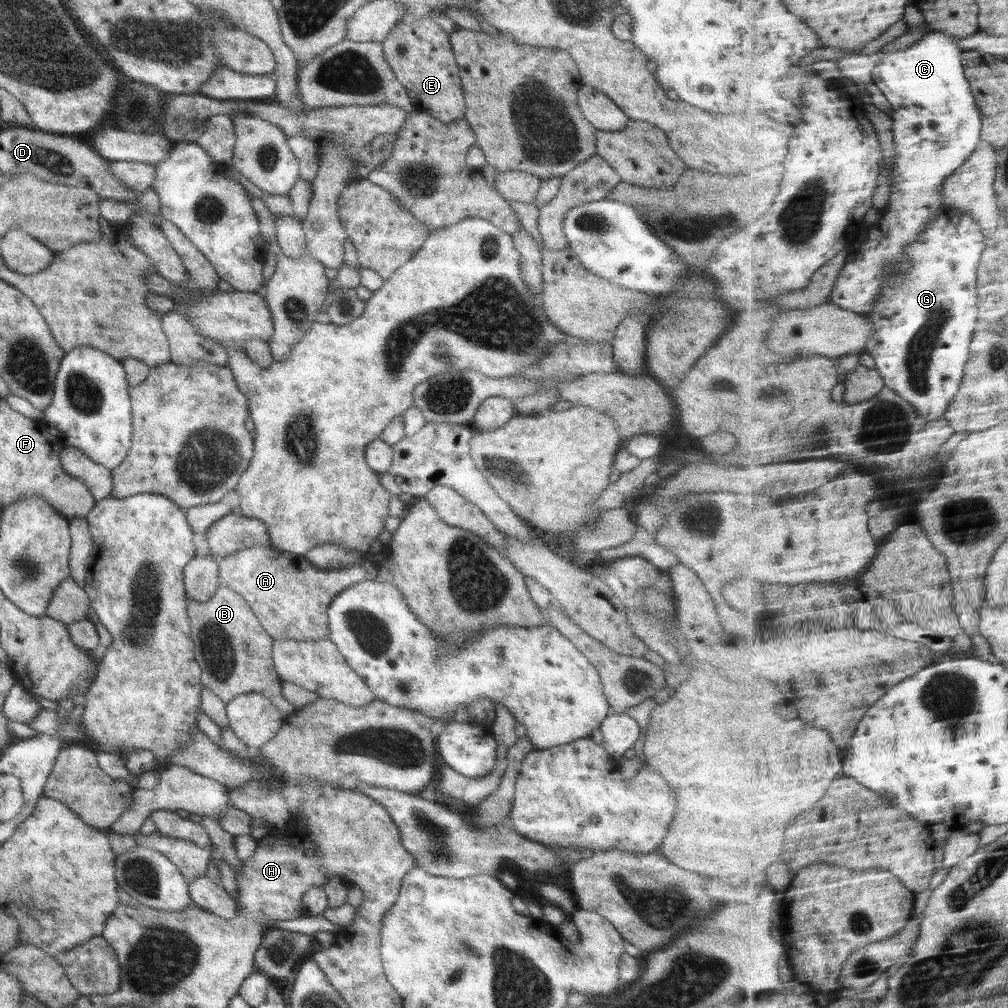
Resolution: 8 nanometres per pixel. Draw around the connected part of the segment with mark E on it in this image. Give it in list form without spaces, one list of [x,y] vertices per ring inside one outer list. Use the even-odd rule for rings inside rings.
[[[431,16],[398,23],[381,43],[386,62],[419,111],[444,124],[464,119],[464,93],[449,34]]]

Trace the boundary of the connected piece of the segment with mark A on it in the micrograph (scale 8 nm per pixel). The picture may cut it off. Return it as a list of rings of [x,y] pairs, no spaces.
[[[253,544],[248,548],[237,550],[228,556],[220,557],[211,555],[217,562],[220,585],[231,588],[245,603],[251,612],[260,621],[262,628],[272,638],[272,658],[274,668],[282,682],[286,681],[325,699],[334,699],[341,703],[352,705],[354,708],[362,708],[375,699],[373,691],[350,668],[346,659],[338,652],[338,648],[328,639],[327,611],[332,599],[338,594],[352,587],[356,582],[374,581],[377,579],[377,563],[372,559],[364,560],[356,566],[345,569],[319,569],[305,557],[285,550],[278,550],[272,544]]]

